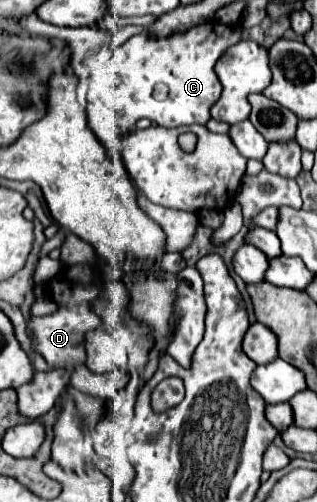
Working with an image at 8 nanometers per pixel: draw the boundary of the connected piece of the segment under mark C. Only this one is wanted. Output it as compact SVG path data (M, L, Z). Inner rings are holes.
M210 20L202 26L172 34L168 38L148 38L144 34L132 36L112 54L106 72L90 74L88 88L88 122L96 120L132 120L132 122L96 122L96 138L106 148L108 156L120 160L120 138L128 134L136 120L148 118L164 128L178 128L186 124L206 124L210 120L210 106L222 92L218 76L214 72L216 60L222 50L240 42L240 28L234 30L218 20Z

